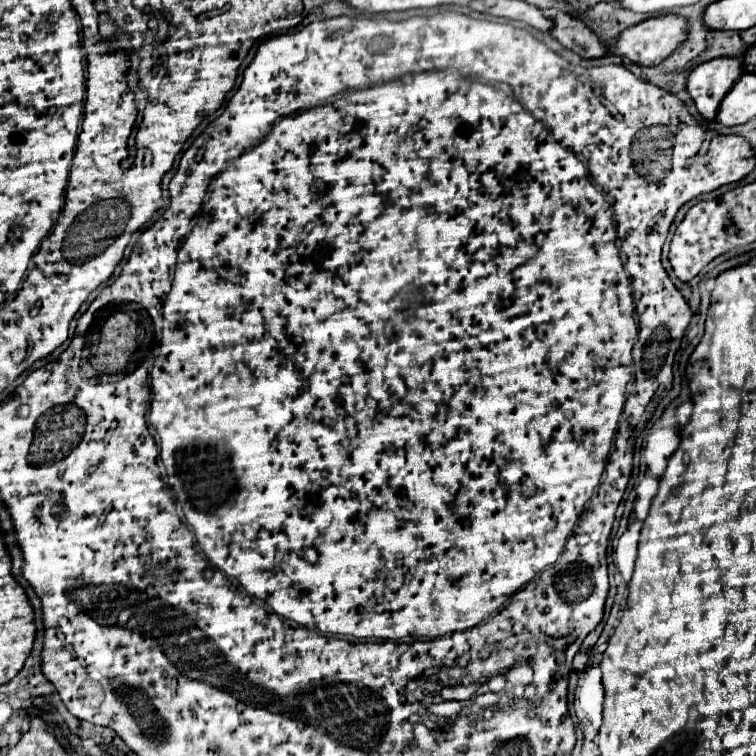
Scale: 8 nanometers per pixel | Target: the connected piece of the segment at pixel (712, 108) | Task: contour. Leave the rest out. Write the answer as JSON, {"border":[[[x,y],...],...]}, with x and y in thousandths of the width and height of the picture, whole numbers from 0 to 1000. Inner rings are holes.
{"border":[[[954,74],[922,87],[911,98],[909,122],[919,132],[922,146],[935,159],[946,159],[956,127],[970,116],[980,95],[980,82],[975,77]]]}

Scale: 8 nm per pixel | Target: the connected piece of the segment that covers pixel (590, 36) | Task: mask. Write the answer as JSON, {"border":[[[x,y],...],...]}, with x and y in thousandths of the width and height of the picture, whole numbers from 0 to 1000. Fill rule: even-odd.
{"border":[[[737,16],[731,26],[734,37],[729,40],[729,45],[747,63],[763,69],[771,77],[798,77],[803,71],[803,58],[798,61],[792,48],[763,21],[755,21],[753,16]]]}

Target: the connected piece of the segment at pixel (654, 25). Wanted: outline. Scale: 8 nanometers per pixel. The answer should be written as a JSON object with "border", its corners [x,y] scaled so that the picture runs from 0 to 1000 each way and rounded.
{"border":[[[877,19],[877,21],[866,21],[866,24],[858,24],[848,32],[843,32],[843,34],[829,37],[819,48],[819,53],[806,61],[806,66],[813,74],[827,74],[827,77],[837,79],[845,87],[869,87],[885,71],[890,71],[898,58],[903,58],[909,53],[909,42],[911,42],[911,34],[909,34],[906,24],[893,21],[893,19]]]}

